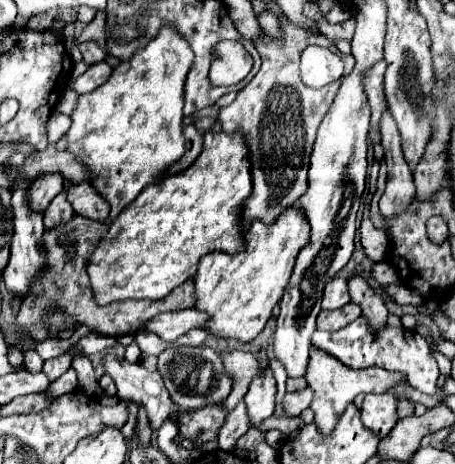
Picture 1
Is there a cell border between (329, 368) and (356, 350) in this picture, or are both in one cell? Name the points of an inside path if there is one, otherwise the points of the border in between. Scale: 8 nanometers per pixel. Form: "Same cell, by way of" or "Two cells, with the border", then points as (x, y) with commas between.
Two cells, with the border (322, 350), (326, 351), (326, 354), (333, 355), (334, 358), (338, 359), (338, 362), (343, 363), (349, 369), (364, 369)

